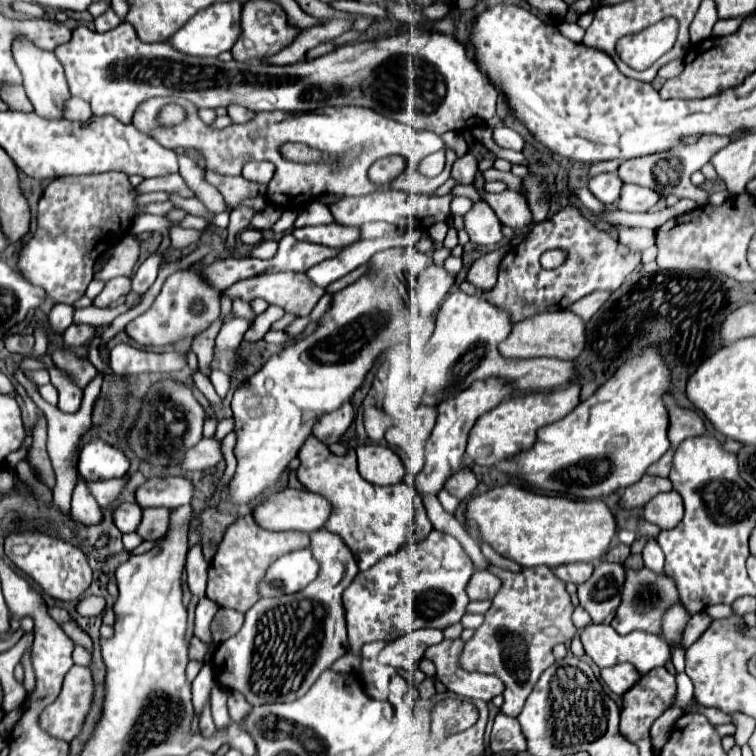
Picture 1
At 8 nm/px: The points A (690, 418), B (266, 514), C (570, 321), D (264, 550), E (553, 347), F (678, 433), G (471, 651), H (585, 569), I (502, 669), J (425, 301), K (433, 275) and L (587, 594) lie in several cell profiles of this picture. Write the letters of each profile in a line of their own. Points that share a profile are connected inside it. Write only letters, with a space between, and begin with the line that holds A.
A F
B
C E
D
G I
H
J K
L

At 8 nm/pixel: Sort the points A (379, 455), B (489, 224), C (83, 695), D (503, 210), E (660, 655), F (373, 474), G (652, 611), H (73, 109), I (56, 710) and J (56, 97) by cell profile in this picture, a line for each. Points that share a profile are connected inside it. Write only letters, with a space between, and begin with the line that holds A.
A F
B
C I
D
E
G
H
J

